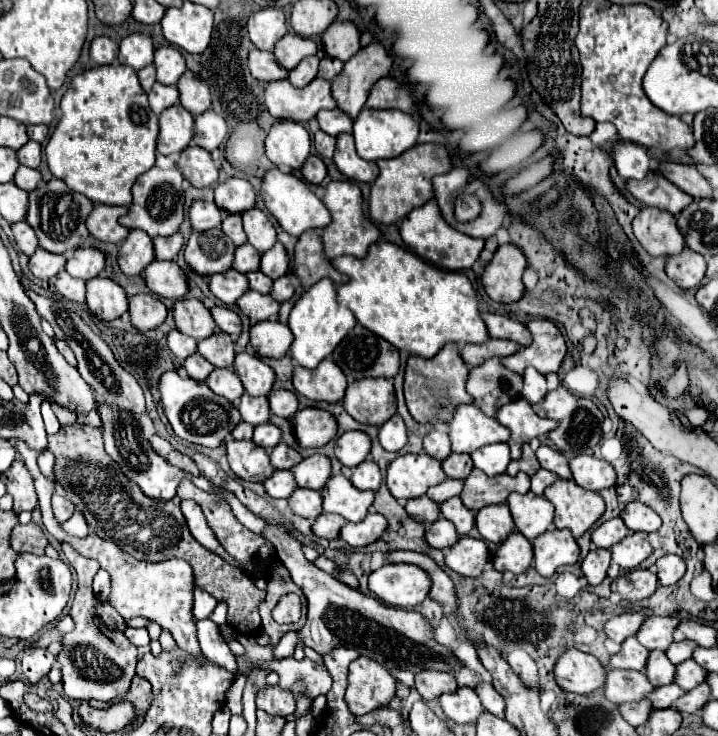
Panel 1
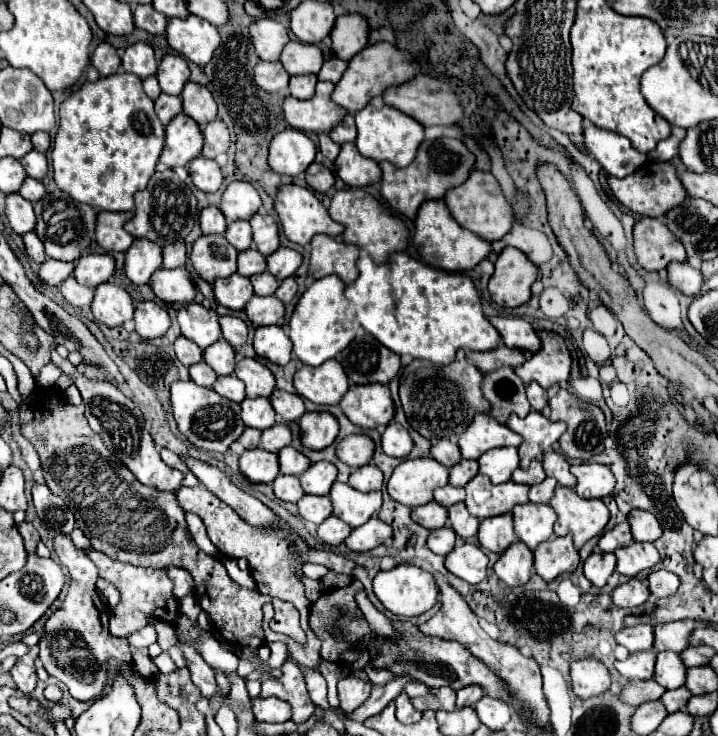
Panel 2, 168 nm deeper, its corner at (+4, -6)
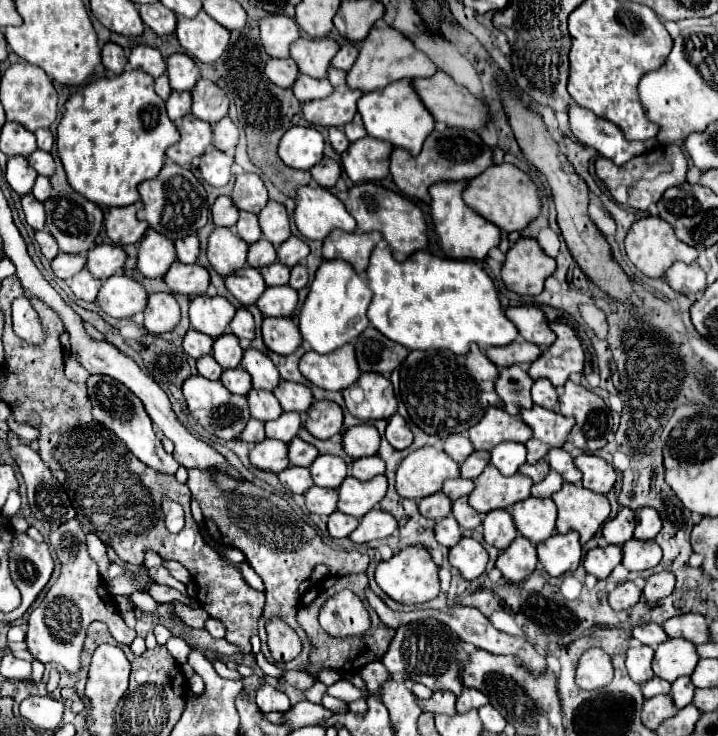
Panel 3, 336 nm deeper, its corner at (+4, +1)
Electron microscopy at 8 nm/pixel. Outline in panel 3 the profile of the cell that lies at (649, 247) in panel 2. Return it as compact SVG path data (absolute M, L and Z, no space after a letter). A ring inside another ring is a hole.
M643 217L643 219L635 221L625 237L625 251L627 251L627 257L631 259L631 263L647 277L663 277L673 261L693 263L699 255L697 249L685 245L683 241L677 241L673 227L667 221L661 221L659 217Z

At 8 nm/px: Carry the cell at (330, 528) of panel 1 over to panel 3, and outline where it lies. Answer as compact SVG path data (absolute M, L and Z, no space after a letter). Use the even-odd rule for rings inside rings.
M335 511L329 515L329 521L327 521L327 529L329 529L329 535L331 537L349 537L351 531L359 525L359 521L355 517L349 517L341 511Z

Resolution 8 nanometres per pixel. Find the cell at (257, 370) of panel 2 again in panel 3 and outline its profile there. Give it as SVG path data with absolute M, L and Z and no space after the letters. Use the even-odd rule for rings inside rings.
M247 349L243 353L241 369L245 369L251 375L255 389L273 391L277 387L277 383L279 383L277 367L273 365L273 361L265 353L261 353L257 349Z

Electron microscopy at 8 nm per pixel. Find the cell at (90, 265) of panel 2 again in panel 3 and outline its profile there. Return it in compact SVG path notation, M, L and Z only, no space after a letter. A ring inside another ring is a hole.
M95 245L87 253L85 267L89 269L89 273L93 273L93 277L103 281L121 271L125 257L125 251L117 245Z

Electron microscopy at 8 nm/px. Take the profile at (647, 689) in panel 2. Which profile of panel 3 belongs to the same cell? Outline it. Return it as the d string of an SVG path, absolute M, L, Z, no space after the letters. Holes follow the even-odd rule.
M653 677L649 679L645 685L641 685L641 691L643 691L643 697L649 699L649 697L655 697L655 695L667 695L671 691L671 683L669 681L663 681L659 677Z

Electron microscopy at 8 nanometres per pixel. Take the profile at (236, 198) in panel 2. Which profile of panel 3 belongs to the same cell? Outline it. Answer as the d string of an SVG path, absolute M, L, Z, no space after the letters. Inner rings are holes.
M243 173L243 175L237 175L235 179L231 199L237 205L237 209L257 215L267 203L267 189L259 175Z

